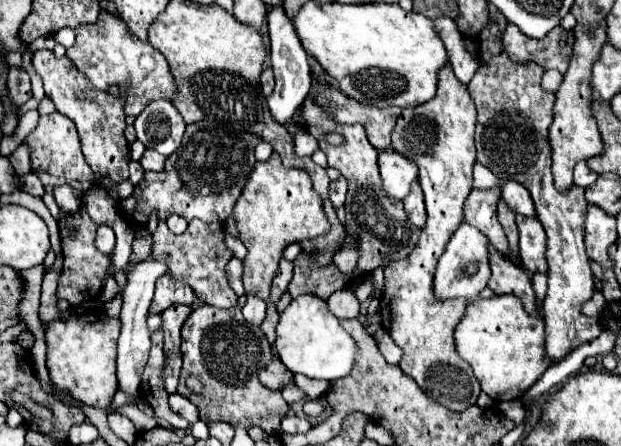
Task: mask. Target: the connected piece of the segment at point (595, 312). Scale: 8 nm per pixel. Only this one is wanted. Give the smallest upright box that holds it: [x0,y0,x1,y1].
[581,288,605,318]

